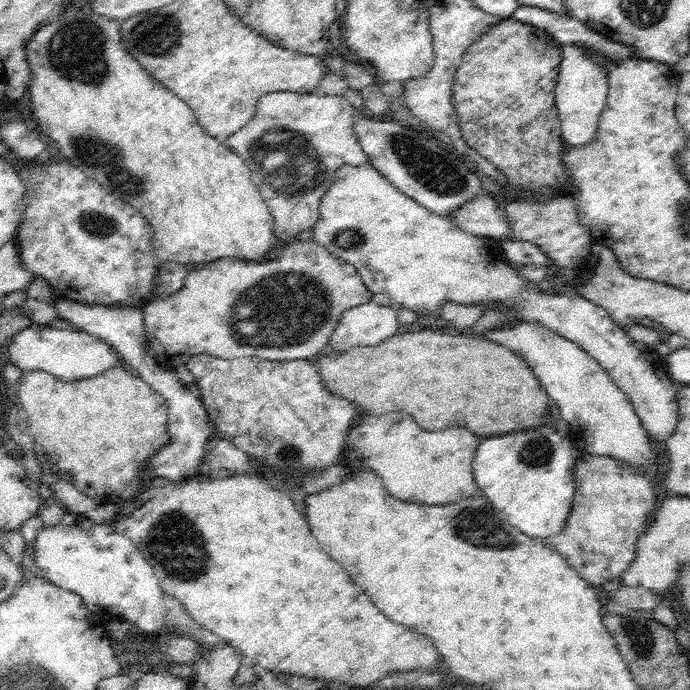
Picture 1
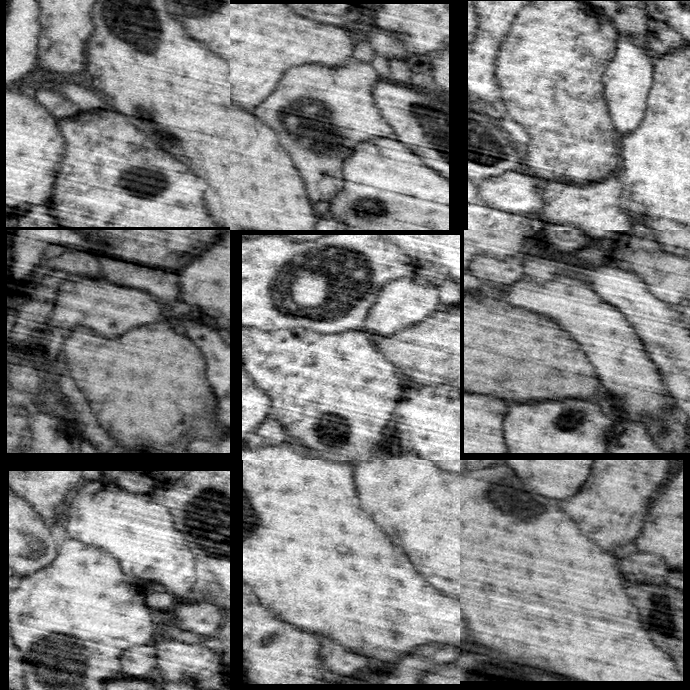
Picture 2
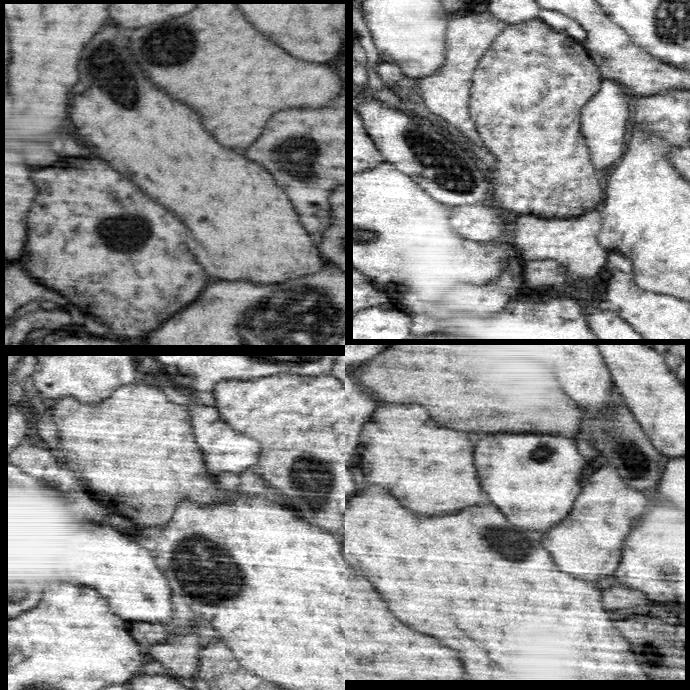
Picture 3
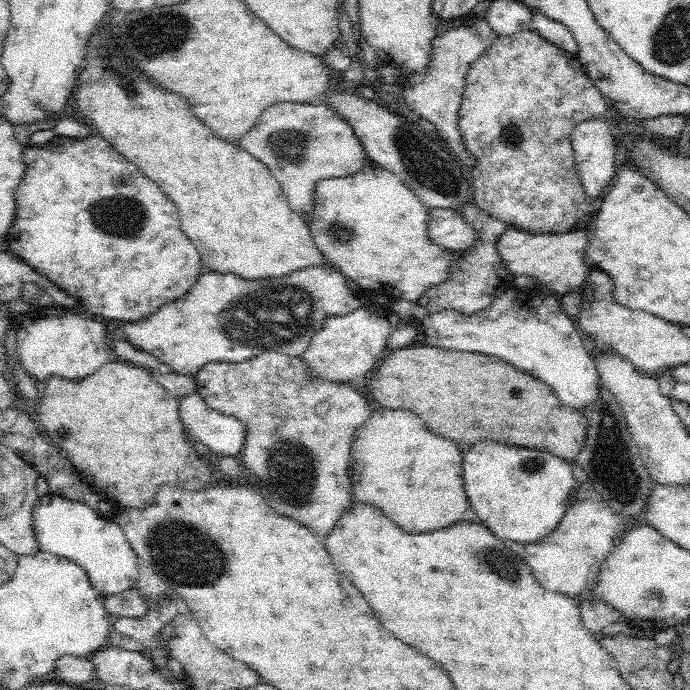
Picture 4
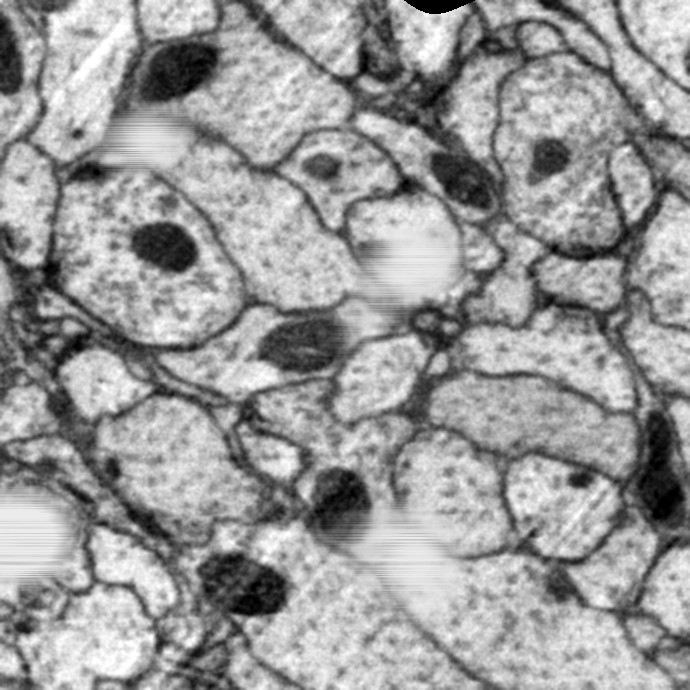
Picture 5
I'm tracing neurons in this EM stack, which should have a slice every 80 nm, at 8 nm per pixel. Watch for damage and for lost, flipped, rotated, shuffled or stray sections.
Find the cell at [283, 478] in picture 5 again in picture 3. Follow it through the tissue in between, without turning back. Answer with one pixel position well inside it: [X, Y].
[225, 451]

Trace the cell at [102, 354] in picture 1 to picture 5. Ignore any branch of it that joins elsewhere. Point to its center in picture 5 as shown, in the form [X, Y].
[97, 380]

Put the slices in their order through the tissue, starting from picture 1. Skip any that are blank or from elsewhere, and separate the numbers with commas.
1, 2, 3, 4, 5

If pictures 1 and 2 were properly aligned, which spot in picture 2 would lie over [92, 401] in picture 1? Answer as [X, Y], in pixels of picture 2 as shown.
[133, 352]

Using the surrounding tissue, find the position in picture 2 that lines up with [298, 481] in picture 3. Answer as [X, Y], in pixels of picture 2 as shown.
[318, 437]

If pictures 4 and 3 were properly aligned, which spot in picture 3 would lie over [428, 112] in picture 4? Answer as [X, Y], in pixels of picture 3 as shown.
[432, 106]

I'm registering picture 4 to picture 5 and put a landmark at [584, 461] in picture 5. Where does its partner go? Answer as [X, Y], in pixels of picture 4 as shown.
[537, 442]

